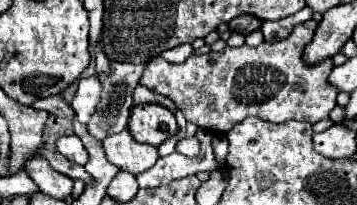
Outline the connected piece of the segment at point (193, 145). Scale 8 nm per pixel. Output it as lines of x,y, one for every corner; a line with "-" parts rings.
184,138
182,142
176,144
176,150
184,156
198,156
200,142
198,142
198,138

